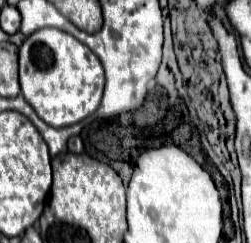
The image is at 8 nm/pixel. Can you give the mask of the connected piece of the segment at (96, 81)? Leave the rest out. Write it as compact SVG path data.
M39 29L23 41L19 47L19 81L27 103L53 127L75 125L95 113L105 87L105 75L97 55L61 29Z

